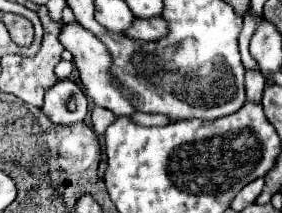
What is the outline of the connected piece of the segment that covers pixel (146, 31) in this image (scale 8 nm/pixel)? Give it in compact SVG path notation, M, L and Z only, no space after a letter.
M161 17L155 19L135 19L133 27L127 31L131 39L141 39L141 41L159 41L167 37L167 21Z

